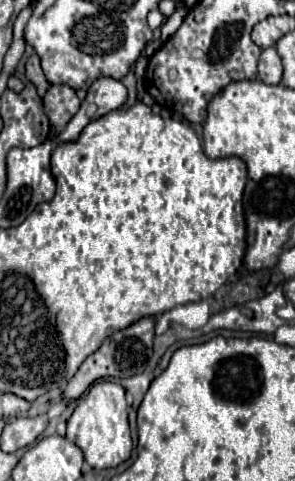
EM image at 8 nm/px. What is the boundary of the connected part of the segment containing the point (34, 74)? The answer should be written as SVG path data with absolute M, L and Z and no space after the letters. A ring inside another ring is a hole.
M33 53L33 55L27 59L27 63L25 63L25 75L27 75L27 79L35 85L37 93L43 97L43 95L45 95L45 91L49 89L49 83L47 83L47 79L45 79L43 71L41 71L39 57L37 57L35 53Z

